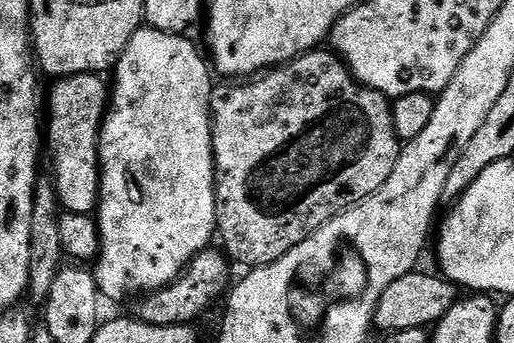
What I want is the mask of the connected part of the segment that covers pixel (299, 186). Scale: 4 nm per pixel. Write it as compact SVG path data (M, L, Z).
M330 50L306 52L254 78L223 82L220 88L218 85L211 94L215 227L228 257L236 265L247 264L248 269L277 262L325 222L381 190L389 174L393 174L401 151L391 106L388 97L358 83L346 64Z

